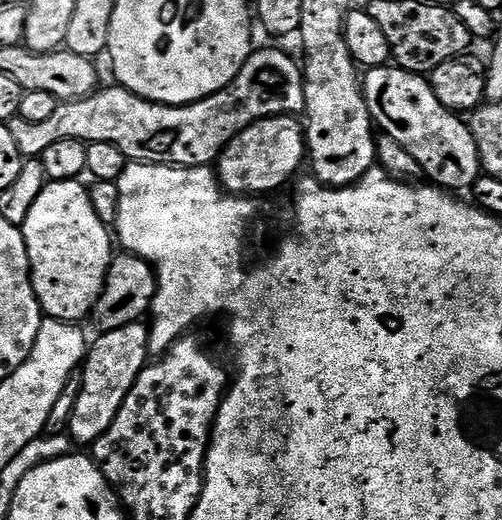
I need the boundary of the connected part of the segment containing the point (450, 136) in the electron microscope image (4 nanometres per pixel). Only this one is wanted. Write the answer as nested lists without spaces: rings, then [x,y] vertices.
[[[386,64],[377,69],[367,70],[362,77],[362,88],[366,107],[370,111],[375,128],[383,136],[394,139],[394,143],[401,145],[419,163],[421,174],[431,184],[445,191],[471,190],[472,184],[482,176],[476,140],[469,122],[463,116],[451,113],[449,109],[442,107],[442,103],[438,103],[438,95],[434,95],[432,82],[427,76]]]

